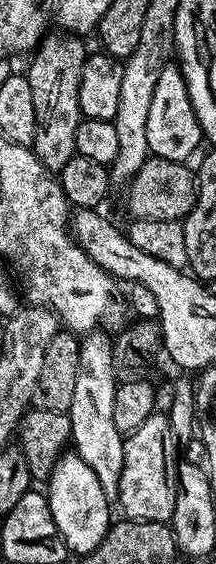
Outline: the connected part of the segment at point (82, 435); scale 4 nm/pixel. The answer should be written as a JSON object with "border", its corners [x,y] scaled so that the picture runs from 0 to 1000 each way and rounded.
{"border":[[[426,587],[380,599],[366,615],[366,656],[356,681],[338,693],[329,716],[329,789],[412,828],[431,828],[431,842],[468,856],[468,871],[486,871],[500,888],[532,892],[551,885],[560,856],[560,828],[569,826],[574,770],[542,764],[523,752],[523,715],[532,713],[532,638],[514,621],[523,605],[477,587]]]}

